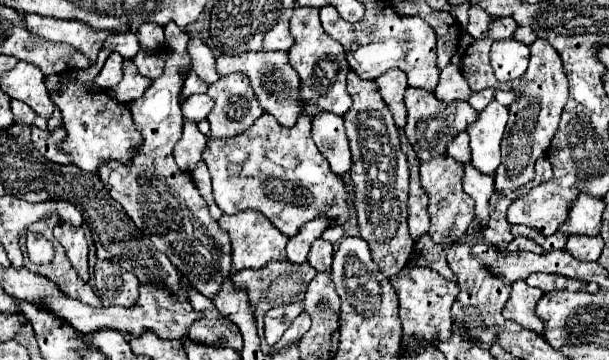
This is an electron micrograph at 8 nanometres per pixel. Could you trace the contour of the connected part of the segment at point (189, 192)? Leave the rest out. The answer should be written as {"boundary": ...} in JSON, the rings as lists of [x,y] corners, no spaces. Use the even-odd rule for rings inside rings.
{"boundary":[[[174,22],[164,28],[164,34],[166,44],[172,48],[172,54],[166,58],[164,74],[156,78],[152,86],[130,106],[136,128],[142,134],[142,144],[134,152],[130,164],[100,162],[98,178],[110,196],[142,230],[142,234],[148,236],[160,248],[160,252],[164,252],[176,264],[180,274],[190,280],[194,290],[206,298],[214,298],[222,282],[232,274],[230,238],[210,216],[208,204],[196,190],[192,176],[186,176],[176,166],[172,156],[172,148],[182,134],[178,94],[182,88],[180,70],[190,68],[190,56],[186,52],[190,36]]]}

